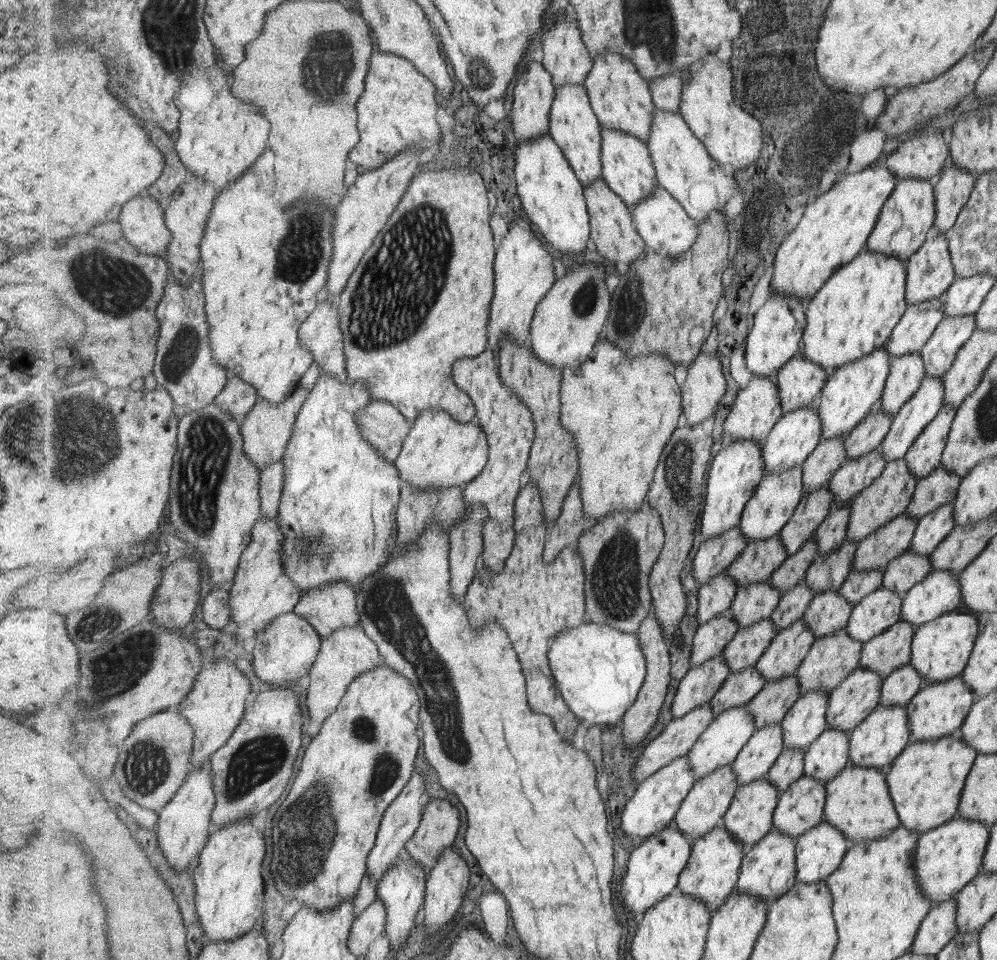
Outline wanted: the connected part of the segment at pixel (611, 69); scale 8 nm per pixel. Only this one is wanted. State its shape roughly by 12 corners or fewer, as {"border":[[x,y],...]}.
{"border":[[621,53],[594,57],[584,85],[601,125],[648,144],[649,81]]}

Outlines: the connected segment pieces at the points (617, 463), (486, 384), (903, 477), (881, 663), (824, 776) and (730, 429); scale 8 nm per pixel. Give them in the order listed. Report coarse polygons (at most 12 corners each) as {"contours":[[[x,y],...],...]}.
{"contours":[[[601,337],[563,372],[585,518],[637,512],[684,411],[675,362]],[[488,348],[453,366],[490,460],[463,491],[489,511],[481,563],[503,570],[534,446],[534,412]],[[903,458],[853,499],[848,540],[865,540],[910,505]],[[902,620],[865,643],[860,666],[883,678],[910,662]],[[828,728],[804,774],[828,783],[849,761],[850,732]],[[753,376],[726,418],[723,446],[763,444],[785,411],[776,377]]]}

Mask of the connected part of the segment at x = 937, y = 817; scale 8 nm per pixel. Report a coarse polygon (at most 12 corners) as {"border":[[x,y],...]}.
{"border":[[956,733],[907,745],[886,769],[901,824],[956,816],[976,750]]}

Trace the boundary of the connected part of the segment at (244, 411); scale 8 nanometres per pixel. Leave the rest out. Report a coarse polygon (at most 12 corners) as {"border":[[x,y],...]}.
{"border":[[229,378],[215,400],[242,422],[257,404],[257,389]]}

